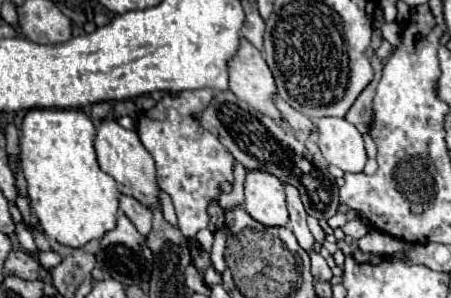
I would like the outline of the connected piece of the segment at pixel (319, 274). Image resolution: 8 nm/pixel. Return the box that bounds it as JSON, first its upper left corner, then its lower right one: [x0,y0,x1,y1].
[310,251,332,281]

